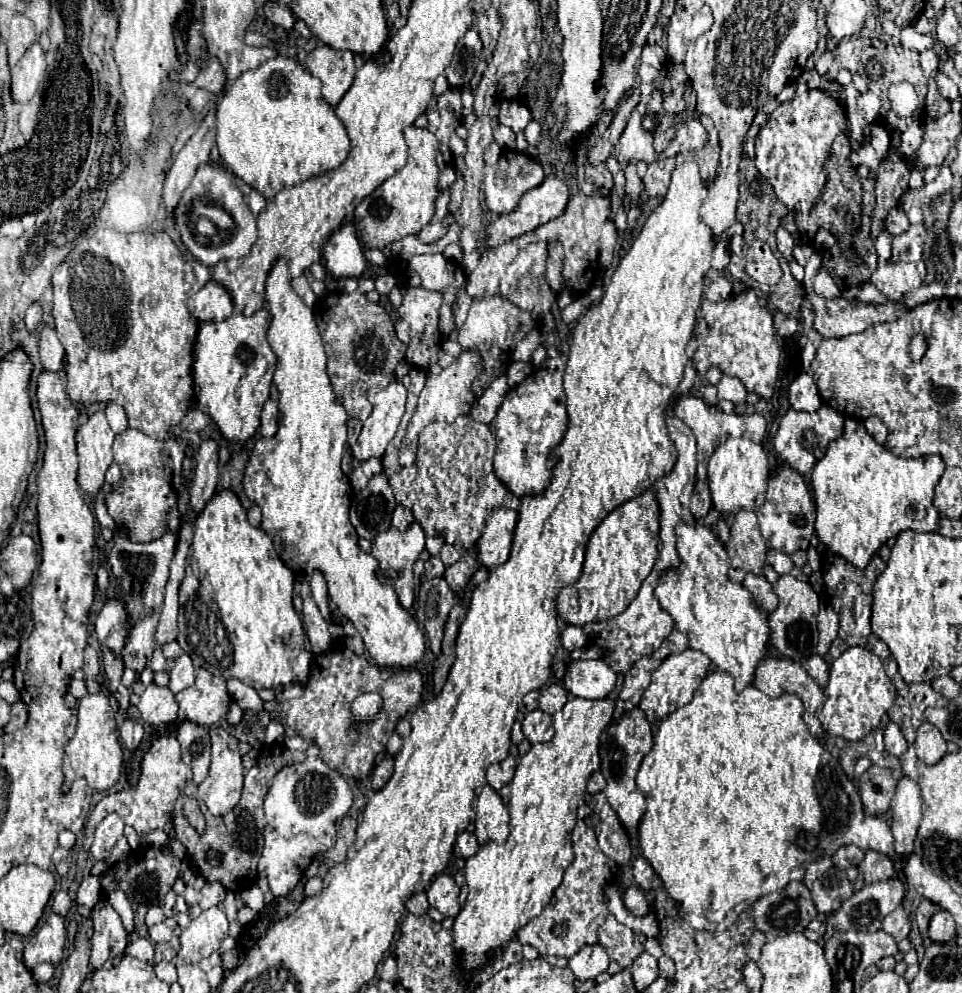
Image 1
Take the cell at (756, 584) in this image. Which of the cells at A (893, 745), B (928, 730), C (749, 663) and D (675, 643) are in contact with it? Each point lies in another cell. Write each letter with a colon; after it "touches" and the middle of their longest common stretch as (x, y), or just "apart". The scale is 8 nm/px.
A: apart
B: apart
C: touches (753, 599)
D: apart

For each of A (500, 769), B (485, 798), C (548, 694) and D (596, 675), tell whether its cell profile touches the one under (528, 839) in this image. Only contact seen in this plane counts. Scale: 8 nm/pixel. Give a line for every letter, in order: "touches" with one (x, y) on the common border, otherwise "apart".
A: touches (513, 775)
B: touches (508, 823)
C: touches (560, 707)
D: touches (590, 699)

